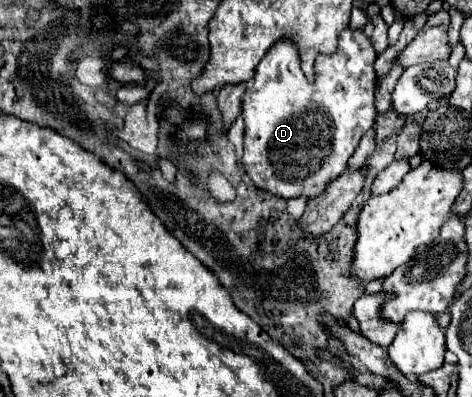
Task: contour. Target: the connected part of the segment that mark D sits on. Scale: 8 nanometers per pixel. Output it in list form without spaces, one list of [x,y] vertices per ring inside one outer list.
[[[346,28],[338,38],[338,50],[330,56],[322,54],[314,62],[314,82],[308,82],[298,60],[298,48],[290,38],[278,40],[256,66],[256,76],[248,82],[242,98],[244,116],[244,156],[242,166],[256,188],[268,190],[280,198],[314,198],[326,190],[326,184],[338,178],[354,154],[360,138],[372,128],[376,118],[374,72],[376,52],[372,40],[362,30]]]

